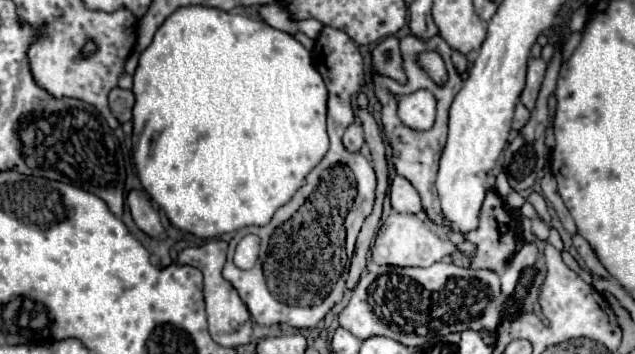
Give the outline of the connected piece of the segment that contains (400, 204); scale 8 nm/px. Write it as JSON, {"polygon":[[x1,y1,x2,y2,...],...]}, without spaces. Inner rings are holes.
{"polygon":[[395,176,391,182,391,190,389,190,389,198,391,198,391,208,395,212,403,212,403,214,417,214,421,212,421,198,417,194,417,190,413,188,413,184,409,180,405,180,403,176]]}

